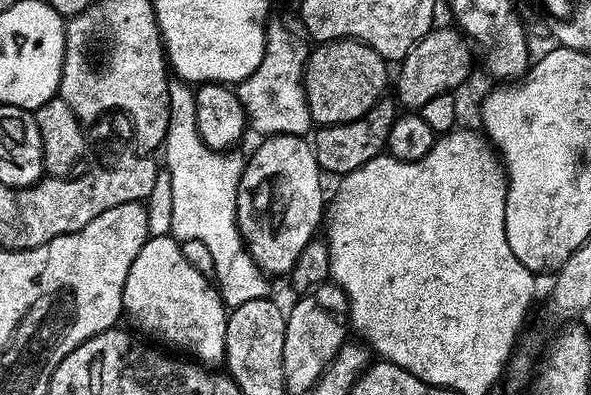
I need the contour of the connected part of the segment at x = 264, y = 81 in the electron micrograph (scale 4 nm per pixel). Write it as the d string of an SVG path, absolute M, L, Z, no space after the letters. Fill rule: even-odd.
M269 22L266 28L266 47L261 63L247 79L237 84L239 101L243 105L245 120L260 133L259 136L294 134L305 136L311 130L313 119L309 115L304 87L305 63L308 61L309 46L286 26Z

